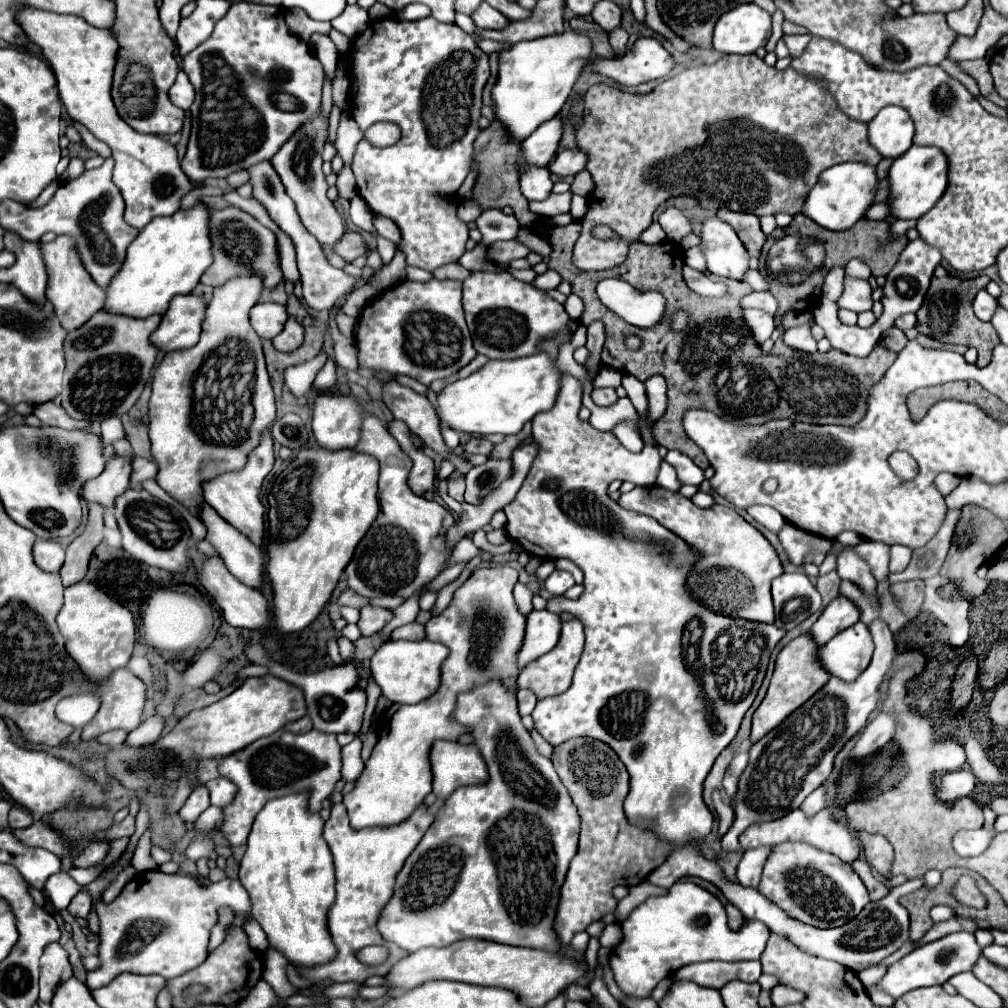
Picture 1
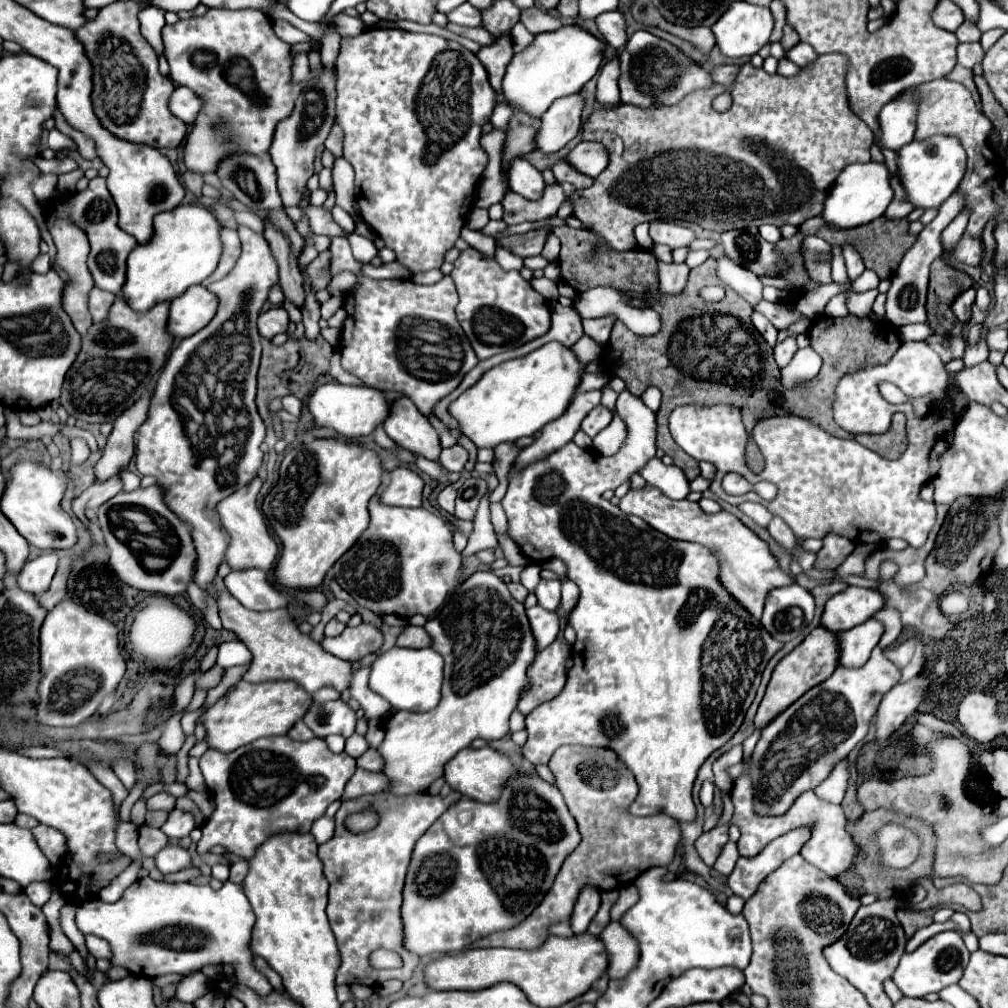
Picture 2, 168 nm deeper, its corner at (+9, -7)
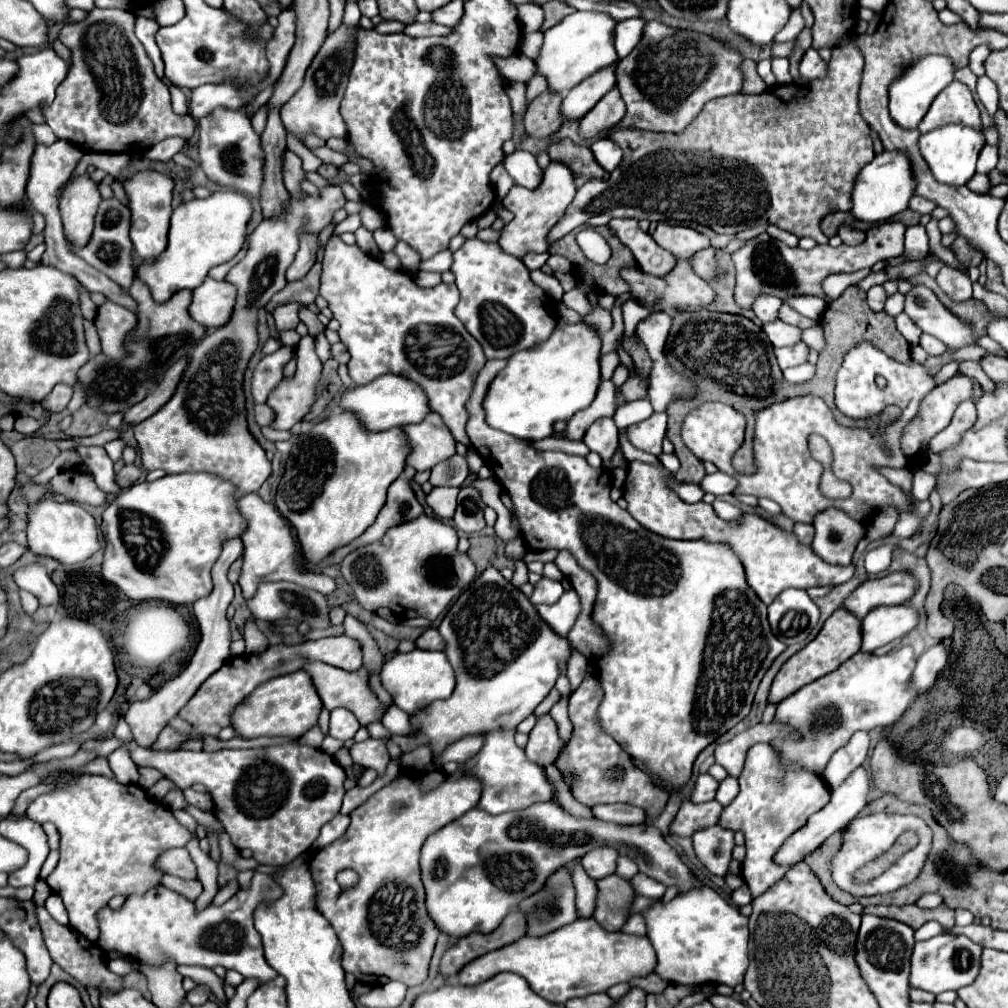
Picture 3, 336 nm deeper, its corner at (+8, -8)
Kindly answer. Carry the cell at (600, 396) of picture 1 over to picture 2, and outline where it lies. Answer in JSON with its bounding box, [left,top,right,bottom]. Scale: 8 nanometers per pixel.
[581,405,613,437]

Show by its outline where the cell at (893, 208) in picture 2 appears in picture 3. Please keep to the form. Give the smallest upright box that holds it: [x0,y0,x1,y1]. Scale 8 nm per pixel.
[910,196,936,214]

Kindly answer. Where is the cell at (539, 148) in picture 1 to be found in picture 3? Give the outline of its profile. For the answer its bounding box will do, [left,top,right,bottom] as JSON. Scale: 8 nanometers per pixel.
[562,66,616,120]

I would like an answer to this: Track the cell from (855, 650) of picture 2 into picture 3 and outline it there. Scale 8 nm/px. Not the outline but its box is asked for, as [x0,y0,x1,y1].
[862,604,920,652]

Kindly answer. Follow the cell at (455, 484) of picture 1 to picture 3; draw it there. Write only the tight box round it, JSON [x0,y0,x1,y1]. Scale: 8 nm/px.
[426,488,460,520]

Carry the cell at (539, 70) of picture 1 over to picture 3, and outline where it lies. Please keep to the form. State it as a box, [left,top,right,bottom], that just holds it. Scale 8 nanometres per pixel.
[536,12,618,96]

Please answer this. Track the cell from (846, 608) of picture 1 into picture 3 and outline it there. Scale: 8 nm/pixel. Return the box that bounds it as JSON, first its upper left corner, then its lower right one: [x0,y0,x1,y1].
[844,570,918,618]

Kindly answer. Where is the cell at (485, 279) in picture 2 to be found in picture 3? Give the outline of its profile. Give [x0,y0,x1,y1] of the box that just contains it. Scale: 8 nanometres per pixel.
[450,238,556,360]

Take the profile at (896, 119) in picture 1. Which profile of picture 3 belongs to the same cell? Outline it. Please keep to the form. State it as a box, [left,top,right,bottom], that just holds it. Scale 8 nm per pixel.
[888,54,954,128]

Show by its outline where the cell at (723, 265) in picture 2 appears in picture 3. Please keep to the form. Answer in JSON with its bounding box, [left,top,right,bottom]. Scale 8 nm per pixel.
[754,296,782,322]

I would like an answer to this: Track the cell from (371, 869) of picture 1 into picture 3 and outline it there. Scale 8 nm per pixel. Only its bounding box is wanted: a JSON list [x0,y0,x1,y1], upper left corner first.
[308,772,482,986]

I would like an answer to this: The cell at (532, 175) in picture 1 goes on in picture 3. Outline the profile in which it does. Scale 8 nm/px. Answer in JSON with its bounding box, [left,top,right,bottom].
[504,150,542,190]

